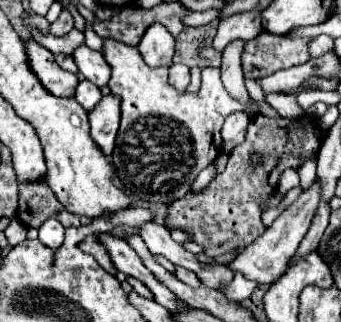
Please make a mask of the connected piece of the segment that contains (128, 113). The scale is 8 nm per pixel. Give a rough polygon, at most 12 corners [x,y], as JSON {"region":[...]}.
{"region":[[105,40],[121,98],[113,166],[147,202],[183,198],[231,112],[259,112],[201,72],[197,94]]}

